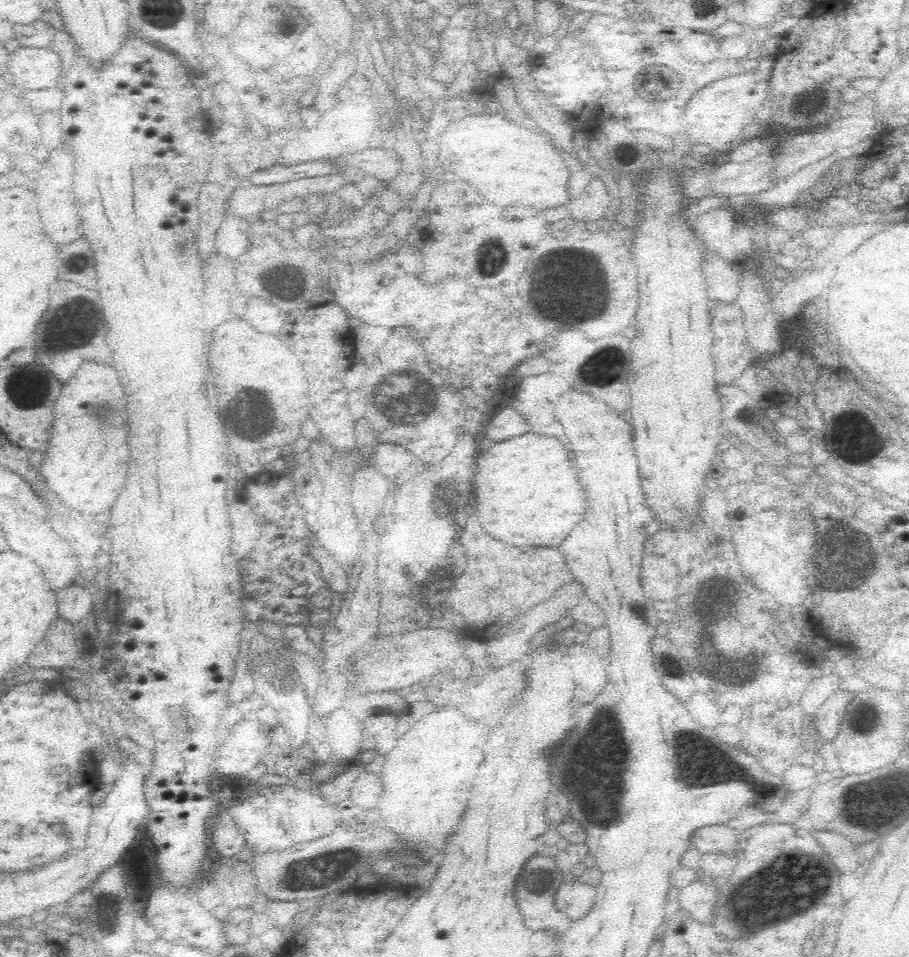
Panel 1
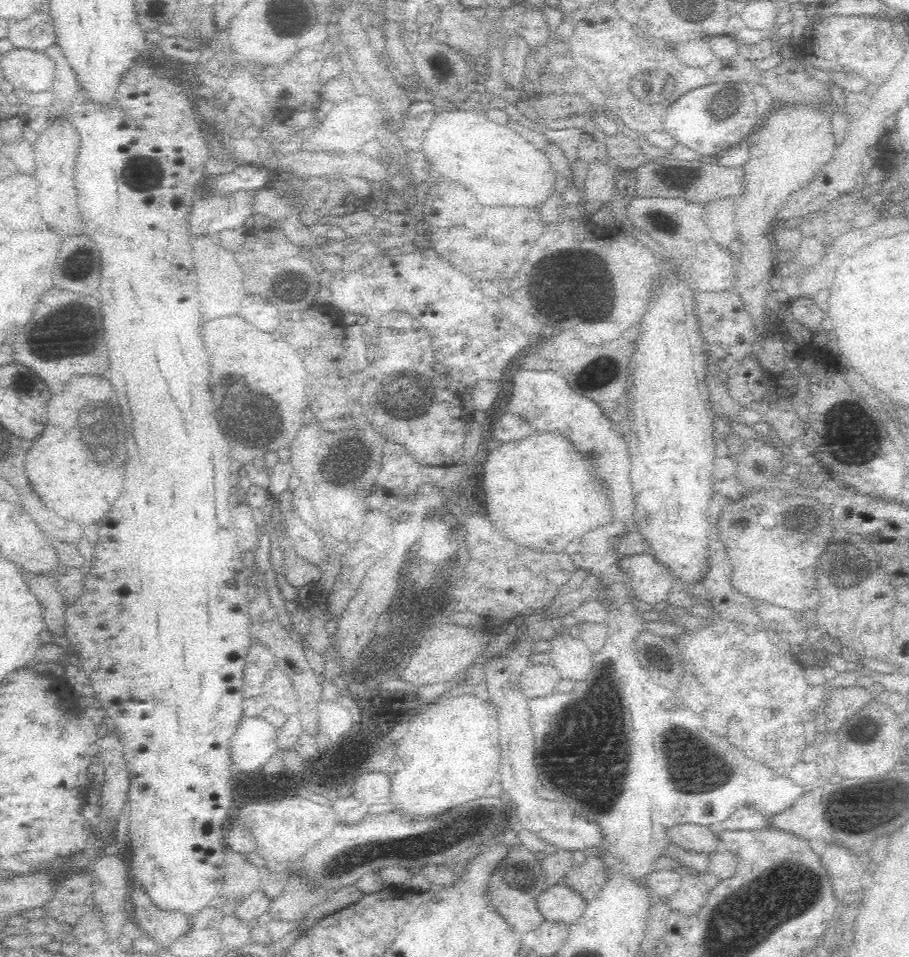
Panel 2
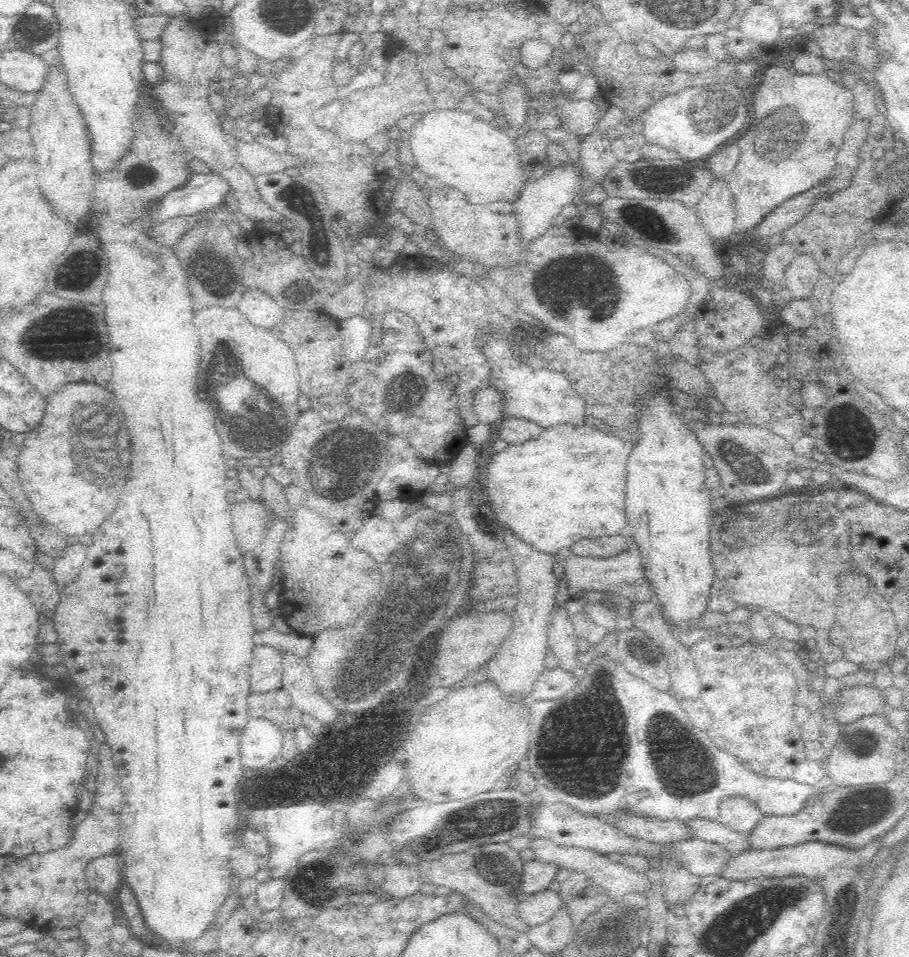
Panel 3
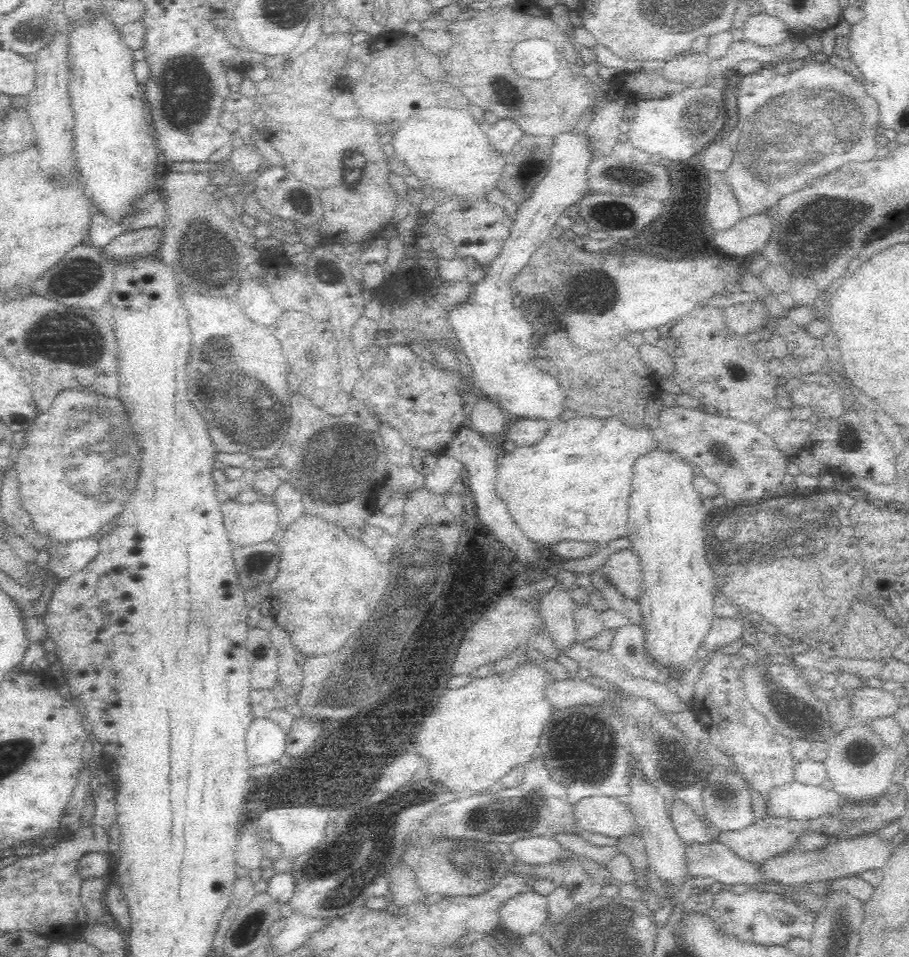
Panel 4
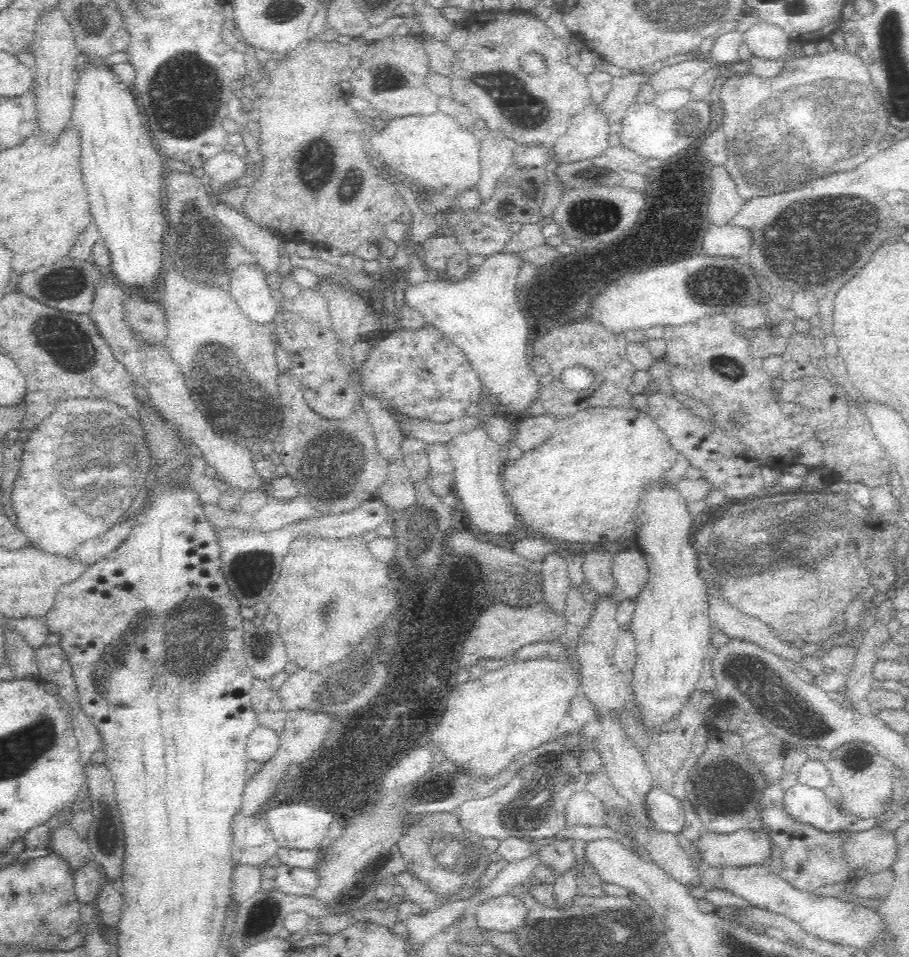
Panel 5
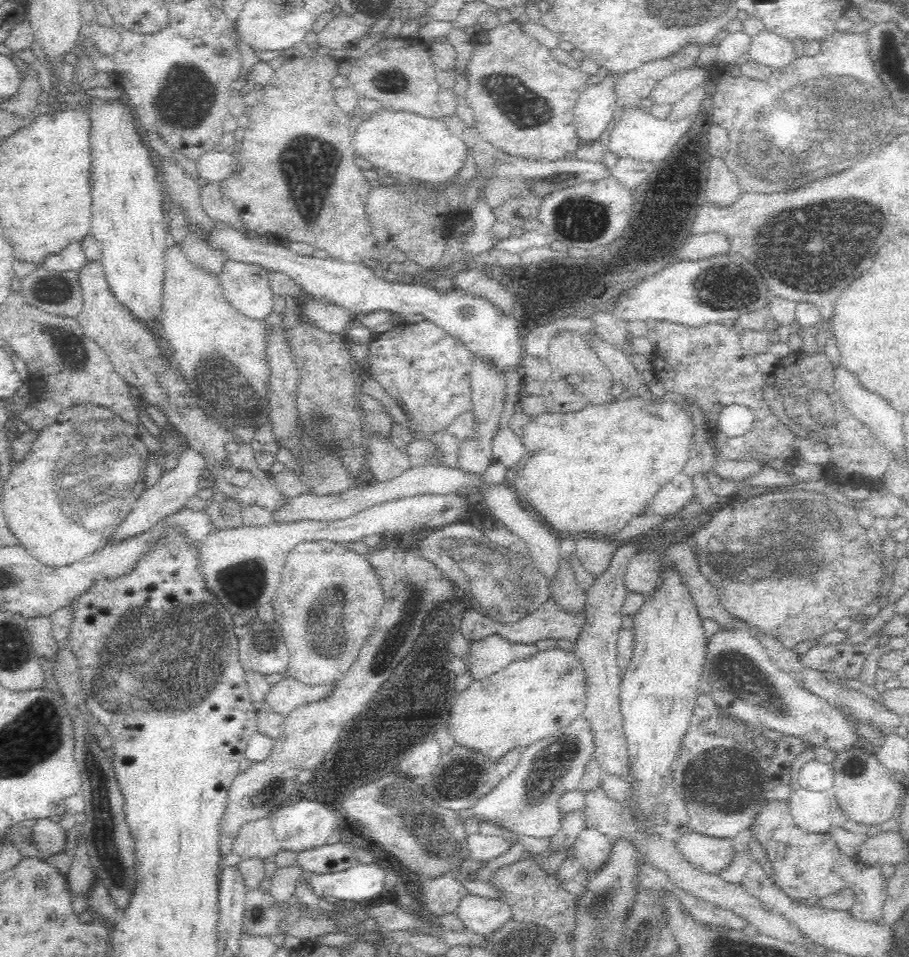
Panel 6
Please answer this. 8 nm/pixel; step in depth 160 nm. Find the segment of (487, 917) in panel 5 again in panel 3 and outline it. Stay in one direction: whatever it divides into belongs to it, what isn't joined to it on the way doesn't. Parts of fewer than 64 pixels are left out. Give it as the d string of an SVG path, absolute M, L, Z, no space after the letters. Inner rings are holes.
M544 890L544 892L524 893L519 904L519 913L534 926L550 920L556 912L564 908L564 900L560 898L560 890Z

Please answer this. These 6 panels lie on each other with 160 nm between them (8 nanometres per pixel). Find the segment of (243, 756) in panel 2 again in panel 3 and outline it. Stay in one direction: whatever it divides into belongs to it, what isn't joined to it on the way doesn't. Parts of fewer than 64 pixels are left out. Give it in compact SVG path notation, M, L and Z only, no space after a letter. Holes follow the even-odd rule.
M252 718L238 740L240 764L246 768L262 768L280 754L282 732L264 718Z

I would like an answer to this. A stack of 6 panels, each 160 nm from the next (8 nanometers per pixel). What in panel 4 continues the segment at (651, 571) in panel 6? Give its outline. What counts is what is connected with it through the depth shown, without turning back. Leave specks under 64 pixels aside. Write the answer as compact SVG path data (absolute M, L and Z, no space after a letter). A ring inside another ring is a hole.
M624 548L616 554L611 554L602 566L593 571L593 575L604 581L606 585L616 588L626 598L638 600L642 594L643 570L638 555L631 548Z

